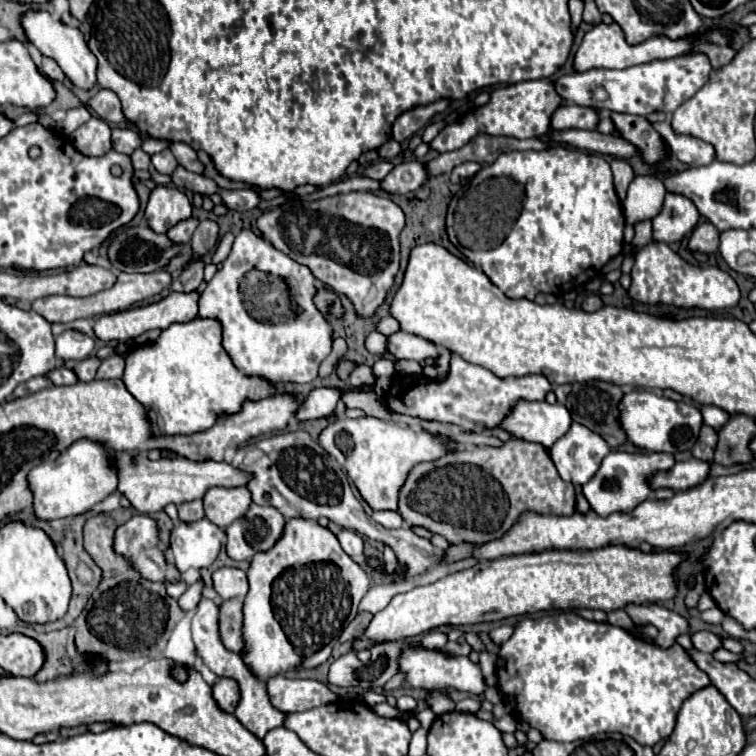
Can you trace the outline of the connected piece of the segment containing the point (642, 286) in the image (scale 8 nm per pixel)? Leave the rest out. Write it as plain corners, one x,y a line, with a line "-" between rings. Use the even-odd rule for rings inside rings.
647,243
635,257
635,265
631,271
631,289
629,295
635,301
641,303
661,303
661,305
679,305
679,307
703,307
703,309
723,309
723,307
733,307
739,301
739,287
737,283
731,279
731,275
727,275
725,271
717,269
717,267
693,267
687,261
683,261
667,243

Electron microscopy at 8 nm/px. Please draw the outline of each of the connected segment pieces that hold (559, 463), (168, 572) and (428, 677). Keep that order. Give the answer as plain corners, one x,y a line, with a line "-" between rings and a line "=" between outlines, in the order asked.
573,423
569,431
549,449
561,479
573,485
587,483
597,473
609,451
611,449
605,445
603,437
597,437
597,433
577,423
=
137,515
115,533
115,549
125,555
143,577
151,581
177,581
179,571
167,563
159,547
157,525
147,515
=
411,641
411,649
407,649
401,657
401,665
399,671
407,673
407,683
411,687
417,689
457,689
457,691
465,691
465,693
473,693
473,695
481,695
487,685
483,683
483,673
481,673
481,665
469,661
469,657
447,657
441,651
427,651
421,649
421,645
417,641

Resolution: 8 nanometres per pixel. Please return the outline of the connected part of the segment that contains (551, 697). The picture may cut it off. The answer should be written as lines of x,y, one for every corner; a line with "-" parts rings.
557,613
557,615
545,615
545,617
525,617
521,621
517,621
513,625
513,635
499,647
499,659
497,659
497,679
499,679
499,691
503,695
515,695
517,699
517,719
525,719
527,723
531,723
531,727
539,729
543,733
545,739
551,741
577,741
577,739
585,739
597,733
625,733
629,737
633,737
637,743
641,745
649,745
653,747
655,743
667,739
675,727
675,717
677,711
681,707
681,703
685,701
685,697
689,697
693,691
707,687
711,681
709,677
705,677
705,673
701,673
701,669
697,669
697,665
693,665
693,661
689,661
689,657
685,657
685,649
681,645
673,645
671,649
659,649
657,645
649,645
645,641
641,641
639,637
635,637
633,633
609,625
609,623
595,623
595,621
587,621
583,617
579,617
577,613

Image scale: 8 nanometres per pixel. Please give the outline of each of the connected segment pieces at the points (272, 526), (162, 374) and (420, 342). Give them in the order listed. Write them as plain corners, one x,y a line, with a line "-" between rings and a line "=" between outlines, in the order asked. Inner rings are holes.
251,503
241,519
235,519
227,527
227,555
235,561
251,559
255,551
269,549
279,537
285,525
285,517
273,507
261,507
=
195,317
187,323
169,325
167,329
161,331
161,335
155,341
137,345
125,355
125,373
121,379
125,383
125,389
143,405
153,437
193,435
193,433
207,431
219,421
219,417
239,413
243,403
261,401
261,399
277,395
275,383
263,377
253,377
239,371
233,365
229,353
223,349
221,339
223,339
223,329
217,319
=
405,331
389,335
389,351
397,359
413,359
419,363
423,363
429,357
431,359
439,357
435,343
431,343
419,335
413,335
413,333
405,333

